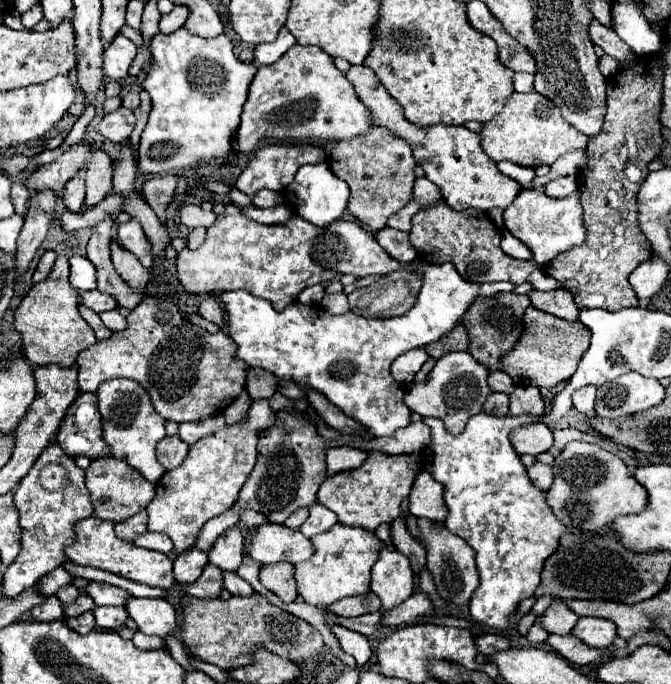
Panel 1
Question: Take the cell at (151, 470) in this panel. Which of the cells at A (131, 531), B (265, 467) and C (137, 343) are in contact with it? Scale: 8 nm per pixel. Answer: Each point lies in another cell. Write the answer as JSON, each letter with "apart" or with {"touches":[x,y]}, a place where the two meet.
{"A":"apart","B":"apart","C":{"touches":[142,386]}}

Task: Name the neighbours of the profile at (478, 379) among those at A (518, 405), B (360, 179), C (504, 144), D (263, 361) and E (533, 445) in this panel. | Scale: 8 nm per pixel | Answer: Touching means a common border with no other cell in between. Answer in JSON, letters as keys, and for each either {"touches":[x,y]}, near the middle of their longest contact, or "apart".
{"A":"apart","B":"apart","C":"apart","D":{"touches":[404,401]},"E":"apart"}

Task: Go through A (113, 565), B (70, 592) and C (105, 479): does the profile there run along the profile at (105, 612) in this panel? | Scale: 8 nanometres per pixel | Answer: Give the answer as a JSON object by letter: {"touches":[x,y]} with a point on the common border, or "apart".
{"A":"apart","B":"apart","C":"apart"}

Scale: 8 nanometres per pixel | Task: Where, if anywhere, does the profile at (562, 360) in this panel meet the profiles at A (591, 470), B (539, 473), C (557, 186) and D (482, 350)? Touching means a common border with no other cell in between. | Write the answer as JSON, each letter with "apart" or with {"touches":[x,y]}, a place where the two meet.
{"A":"apart","B":"apart","C":"apart","D":{"touches":[518,339]}}

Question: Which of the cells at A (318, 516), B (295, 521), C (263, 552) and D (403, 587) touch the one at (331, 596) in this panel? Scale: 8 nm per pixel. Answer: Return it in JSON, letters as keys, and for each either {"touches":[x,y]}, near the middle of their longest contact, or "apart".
{"A":{"touches":[324,531]},"B":"apart","C":{"touches":[311,554]},"D":{"touches":[371,568]}}

